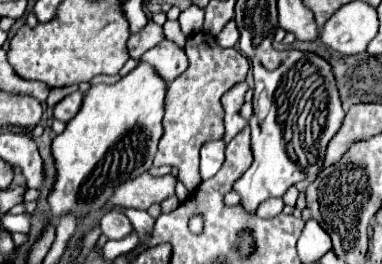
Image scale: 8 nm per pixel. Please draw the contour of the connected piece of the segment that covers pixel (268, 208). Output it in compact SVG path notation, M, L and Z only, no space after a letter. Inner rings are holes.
M272 198L272 200L266 200L264 204L258 206L258 216L260 218L274 218L276 214L280 214L284 208L284 200L282 198Z

